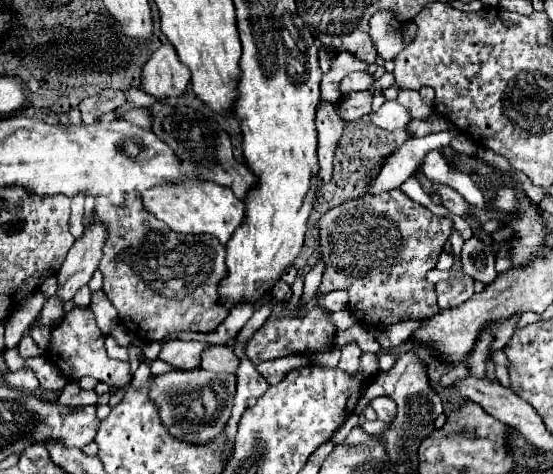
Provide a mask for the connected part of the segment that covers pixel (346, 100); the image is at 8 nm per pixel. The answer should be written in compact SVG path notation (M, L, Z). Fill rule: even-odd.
M360 91L360 93L350 93L344 95L338 103L336 103L336 111L344 121L356 121L362 115L370 113L372 105L372 93L370 91Z

